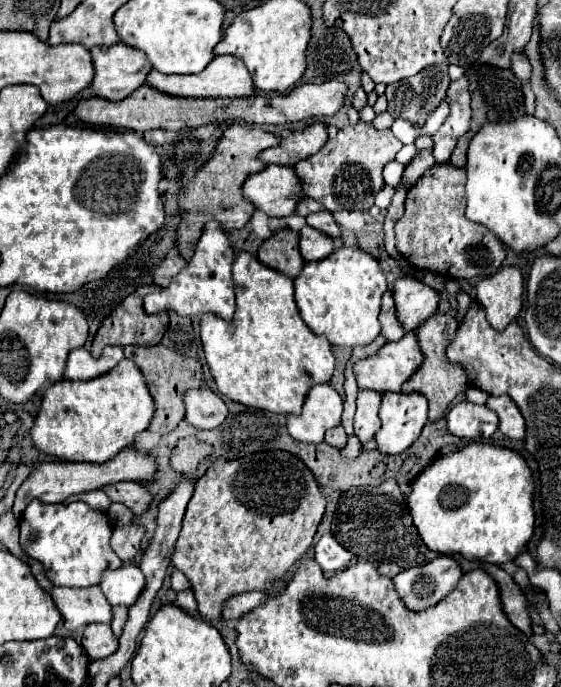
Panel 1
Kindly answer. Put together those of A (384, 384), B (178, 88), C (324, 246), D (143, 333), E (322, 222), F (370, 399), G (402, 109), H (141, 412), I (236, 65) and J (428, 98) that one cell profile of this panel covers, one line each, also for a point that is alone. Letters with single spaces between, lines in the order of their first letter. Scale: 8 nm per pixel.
A
B I
C
D
E
F
G J
H

